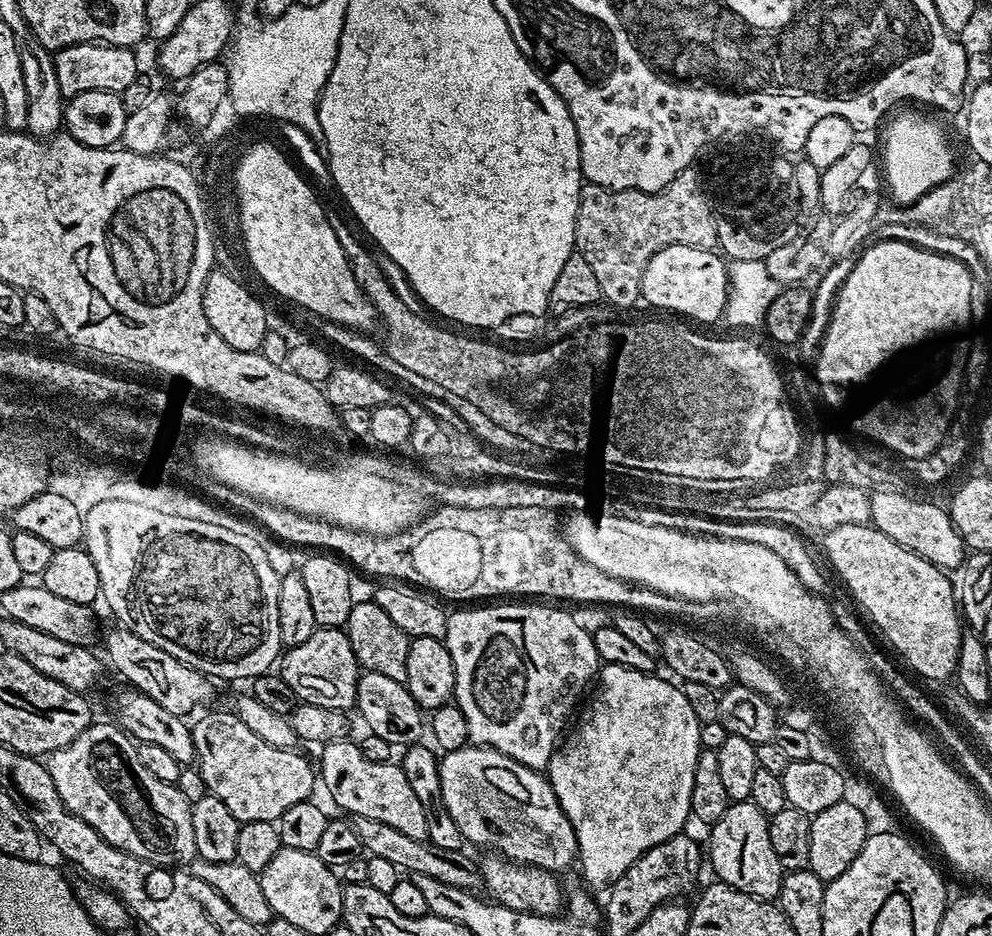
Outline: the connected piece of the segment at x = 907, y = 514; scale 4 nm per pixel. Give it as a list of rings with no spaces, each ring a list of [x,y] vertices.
[[[900,492],[871,493],[870,510],[871,525],[882,534],[894,538],[906,550],[916,552],[926,562],[945,570],[956,570],[966,559],[964,539],[958,534],[954,522],[948,517],[947,511],[936,504],[927,504],[924,500],[915,500],[912,496],[903,496]]]

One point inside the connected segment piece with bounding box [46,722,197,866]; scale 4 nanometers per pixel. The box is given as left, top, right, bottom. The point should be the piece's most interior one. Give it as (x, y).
(99, 777)

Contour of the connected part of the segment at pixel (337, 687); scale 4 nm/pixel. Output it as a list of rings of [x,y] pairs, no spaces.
[[[317,627],[316,632],[302,642],[302,646],[294,646],[283,653],[278,675],[284,679],[286,686],[290,686],[290,690],[294,690],[297,701],[348,710],[356,703],[362,669],[344,628]]]

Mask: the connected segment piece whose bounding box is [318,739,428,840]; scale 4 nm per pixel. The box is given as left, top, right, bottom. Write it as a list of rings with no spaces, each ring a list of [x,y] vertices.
[[[351,739],[325,744],[319,752],[318,776],[322,781],[322,788],[324,784],[329,798],[344,811],[341,813],[351,814],[353,817],[375,818],[377,822],[386,822],[386,826],[394,826],[394,830],[402,830],[402,834],[407,834],[409,838],[428,839],[426,810],[414,795],[410,782],[406,782],[406,774],[399,763],[370,762],[362,754],[359,743]]]

